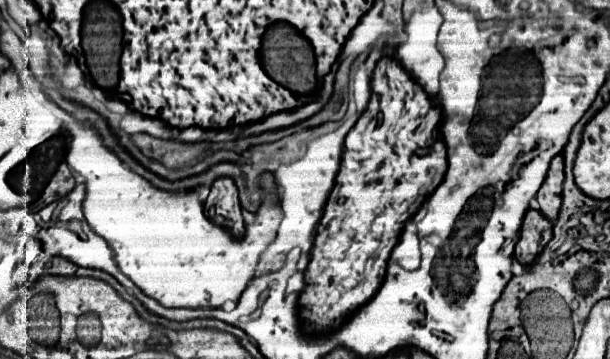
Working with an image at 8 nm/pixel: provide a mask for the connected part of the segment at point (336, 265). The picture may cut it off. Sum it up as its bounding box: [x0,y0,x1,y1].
[300,56,448,334]

